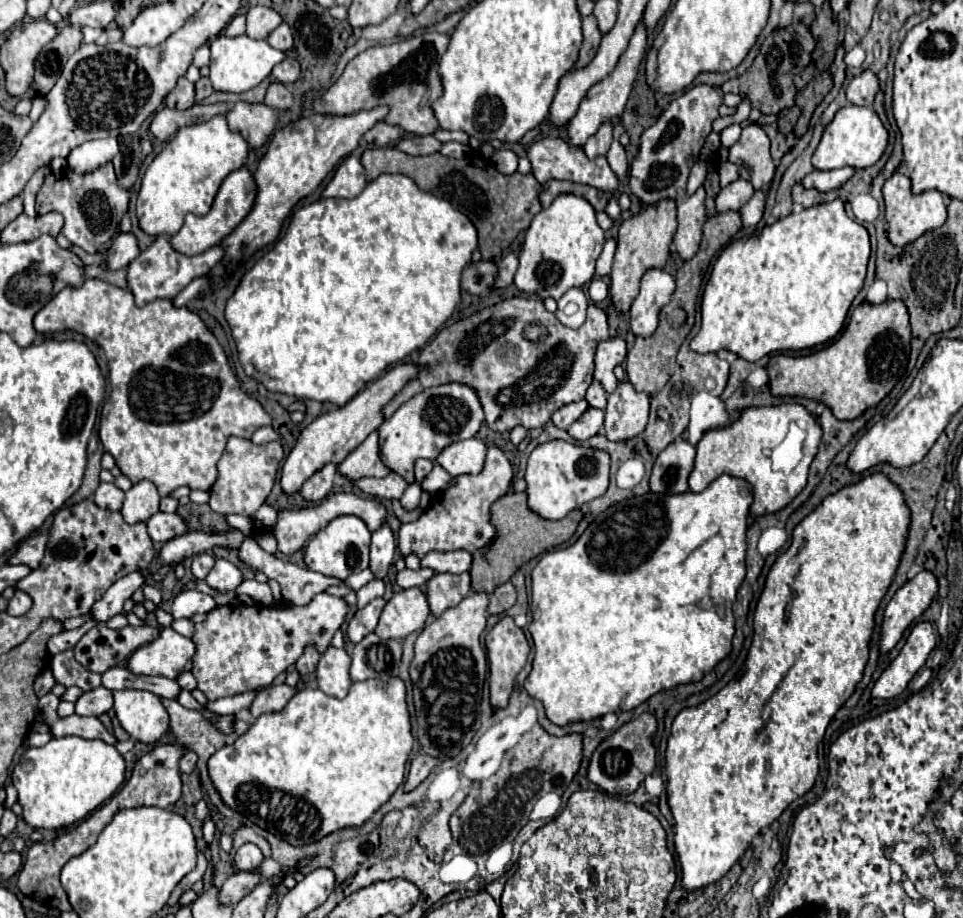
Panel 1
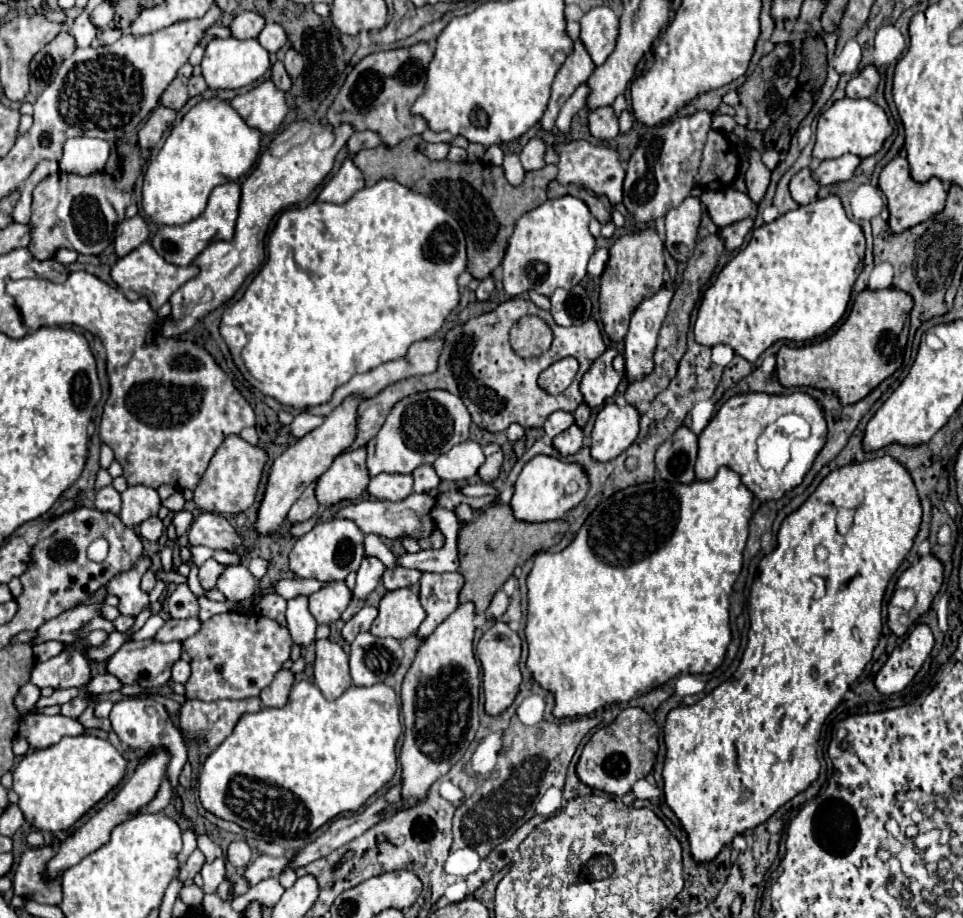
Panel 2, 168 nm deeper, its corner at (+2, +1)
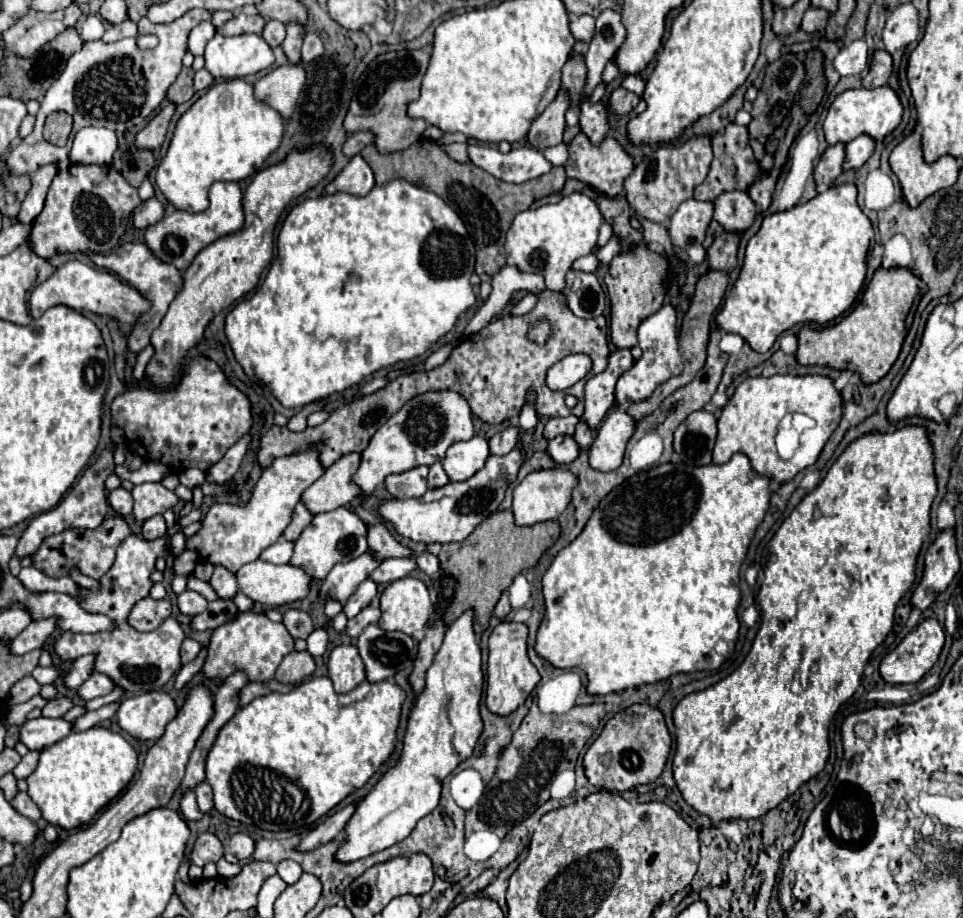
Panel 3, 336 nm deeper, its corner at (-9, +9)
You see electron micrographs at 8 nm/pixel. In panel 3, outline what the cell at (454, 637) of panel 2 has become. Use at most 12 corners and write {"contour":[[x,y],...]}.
{"contour":[[447,628],[403,750],[347,822],[337,862],[401,842],[471,756],[481,648]]}

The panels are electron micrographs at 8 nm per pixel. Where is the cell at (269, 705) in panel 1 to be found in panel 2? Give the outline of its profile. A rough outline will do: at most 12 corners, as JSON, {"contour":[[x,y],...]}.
{"contour":[[280,670],[260,692],[262,708],[282,708],[288,702],[294,674]]}

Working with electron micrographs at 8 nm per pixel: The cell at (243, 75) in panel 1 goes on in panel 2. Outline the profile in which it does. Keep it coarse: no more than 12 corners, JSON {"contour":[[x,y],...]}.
{"contour":[[212,38],[202,76],[212,90],[256,82],[270,68],[258,40]]}

